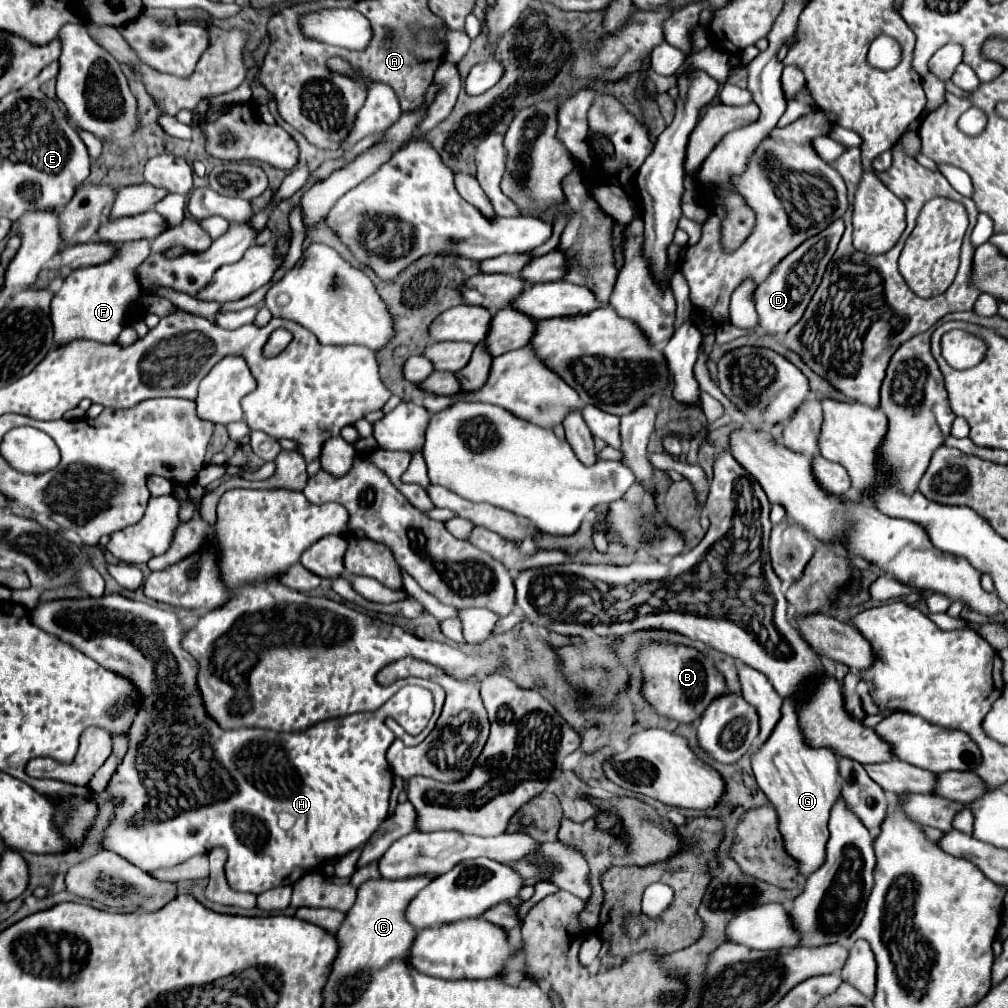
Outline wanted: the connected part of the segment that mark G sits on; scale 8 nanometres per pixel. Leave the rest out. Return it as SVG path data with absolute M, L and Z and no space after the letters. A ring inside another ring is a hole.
M784 701L782 719L770 739L752 757L754 777L778 813L778 829L786 853L796 861L802 877L812 875L826 861L828 819L840 795L838 759L830 749L812 749L804 743L794 703Z

